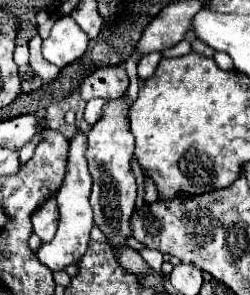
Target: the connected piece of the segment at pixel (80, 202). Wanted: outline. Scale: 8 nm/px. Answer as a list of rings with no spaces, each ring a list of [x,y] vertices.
[[[78,131],[74,135],[74,139],[70,141],[70,153],[68,153],[68,171],[64,177],[64,183],[56,195],[58,201],[58,209],[60,209],[60,225],[56,231],[56,237],[50,243],[42,243],[38,247],[38,259],[50,267],[52,271],[58,269],[66,269],[68,265],[76,265],[82,255],[88,249],[88,241],[90,241],[90,231],[94,227],[94,217],[92,217],[92,207],[88,203],[90,199],[90,187],[92,187],[92,179],[88,173],[88,165],[84,159],[84,151],[86,151],[86,135],[82,131]]]

